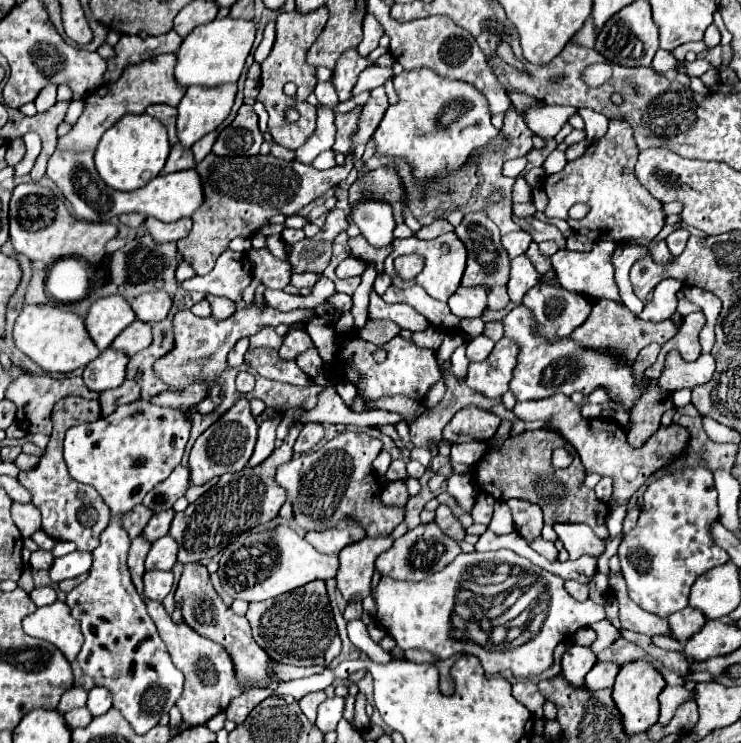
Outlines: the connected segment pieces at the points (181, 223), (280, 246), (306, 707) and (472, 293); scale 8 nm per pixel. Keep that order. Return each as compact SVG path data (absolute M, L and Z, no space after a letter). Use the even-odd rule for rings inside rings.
M146 218L146 228L148 232L152 234L152 238L158 242L158 244L164 244L164 242L178 242L182 238L188 236L188 232L192 230L192 220L190 218L182 218L174 224L164 224L156 218Z
M272 234L272 236L266 236L266 248L272 252L272 254L276 254L276 258L280 258L282 262L288 262L290 258L290 254L288 254L288 250L286 250L286 244L284 244L284 240L280 238L280 234Z
M310 692L306 694L298 704L302 708L302 712L310 718L310 722L316 720L316 712L318 712L318 706L326 700L326 694L324 692Z
M460 286L456 294L452 294L452 298L448 300L448 306L460 318L482 316L482 312L486 310L486 300L488 300L486 292L490 292L488 286L476 286L476 288Z

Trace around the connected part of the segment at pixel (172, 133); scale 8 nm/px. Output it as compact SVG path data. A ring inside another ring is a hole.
M154 104L154 106L146 108L146 114L158 118L166 126L168 140L174 146L176 144L176 130L174 130L176 128L176 110L172 106L166 106L166 104Z

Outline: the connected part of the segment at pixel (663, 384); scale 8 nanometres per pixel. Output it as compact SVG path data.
M677 351L675 361L675 366L668 366L658 380L660 388L668 392L676 392L680 388L694 388L698 384L708 382L716 367L715 360L710 354L704 354L694 362L686 362Z

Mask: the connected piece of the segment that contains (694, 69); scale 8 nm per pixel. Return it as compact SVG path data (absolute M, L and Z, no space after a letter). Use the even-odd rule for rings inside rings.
M698 58L694 62L680 62L678 68L686 68L686 74L688 76L702 76L706 70L710 70L710 64L704 60L704 58Z

